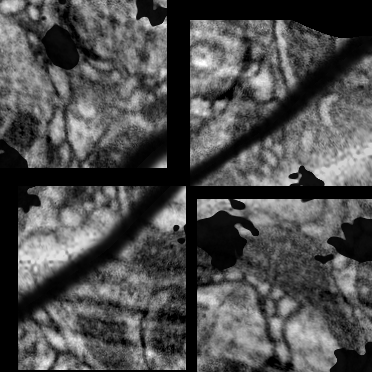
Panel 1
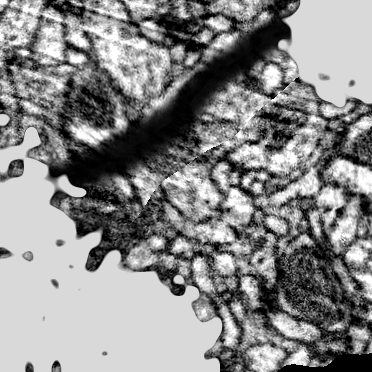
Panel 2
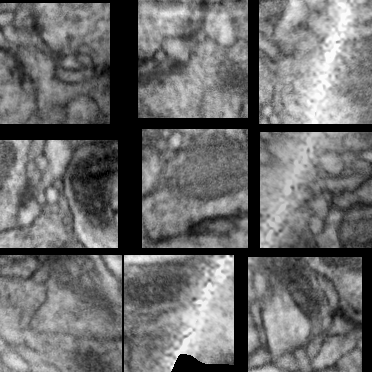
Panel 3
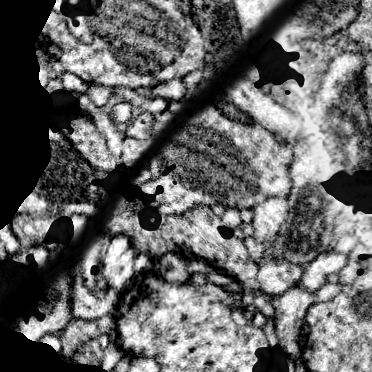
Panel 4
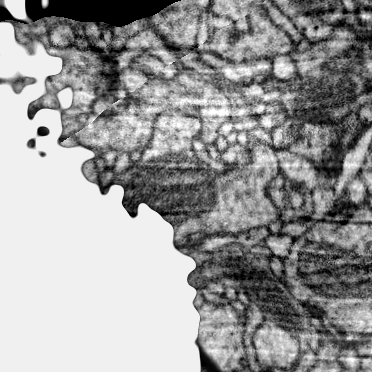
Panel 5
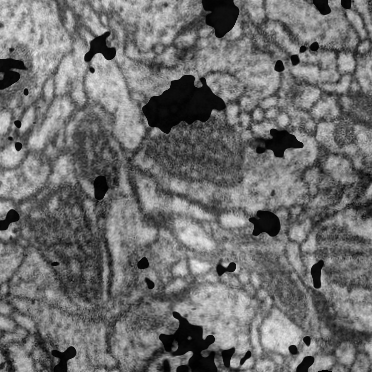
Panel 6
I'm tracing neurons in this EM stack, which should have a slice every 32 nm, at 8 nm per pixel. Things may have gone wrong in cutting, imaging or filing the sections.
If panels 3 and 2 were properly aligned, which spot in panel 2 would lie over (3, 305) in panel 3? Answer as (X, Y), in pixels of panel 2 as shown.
(27, 24)

